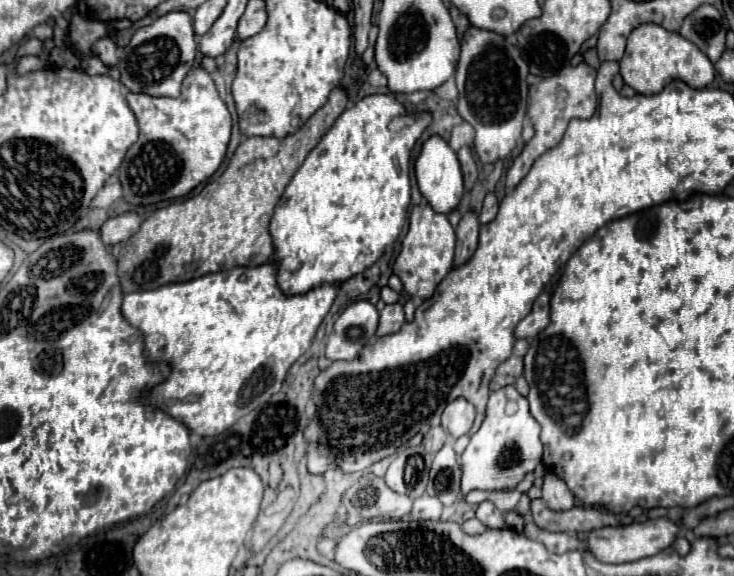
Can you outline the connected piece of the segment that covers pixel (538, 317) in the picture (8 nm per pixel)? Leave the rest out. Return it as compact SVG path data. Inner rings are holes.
M540 294L538 300L532 306L532 312L522 318L514 330L516 338L534 338L540 330L544 330L550 322L550 306L548 306L548 294Z

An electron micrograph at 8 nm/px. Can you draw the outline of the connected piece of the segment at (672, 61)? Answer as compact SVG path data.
M642 24L628 36L628 46L622 58L622 80L638 94L656 94L674 78L684 80L692 88L706 88L714 76L716 70L708 56L678 32L668 32L658 24Z

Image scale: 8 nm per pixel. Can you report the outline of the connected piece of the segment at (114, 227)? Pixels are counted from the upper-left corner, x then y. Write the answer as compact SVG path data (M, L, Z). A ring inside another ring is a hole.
M124 212L124 214L114 216L108 222L104 222L104 226L100 228L100 236L106 246L118 244L122 240L128 240L134 232L138 232L142 220L144 218L138 212Z

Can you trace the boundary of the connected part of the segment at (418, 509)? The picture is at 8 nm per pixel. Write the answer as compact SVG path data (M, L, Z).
M420 496L418 500L414 500L412 506L412 518L414 520L440 520L442 514L442 502L434 496Z

